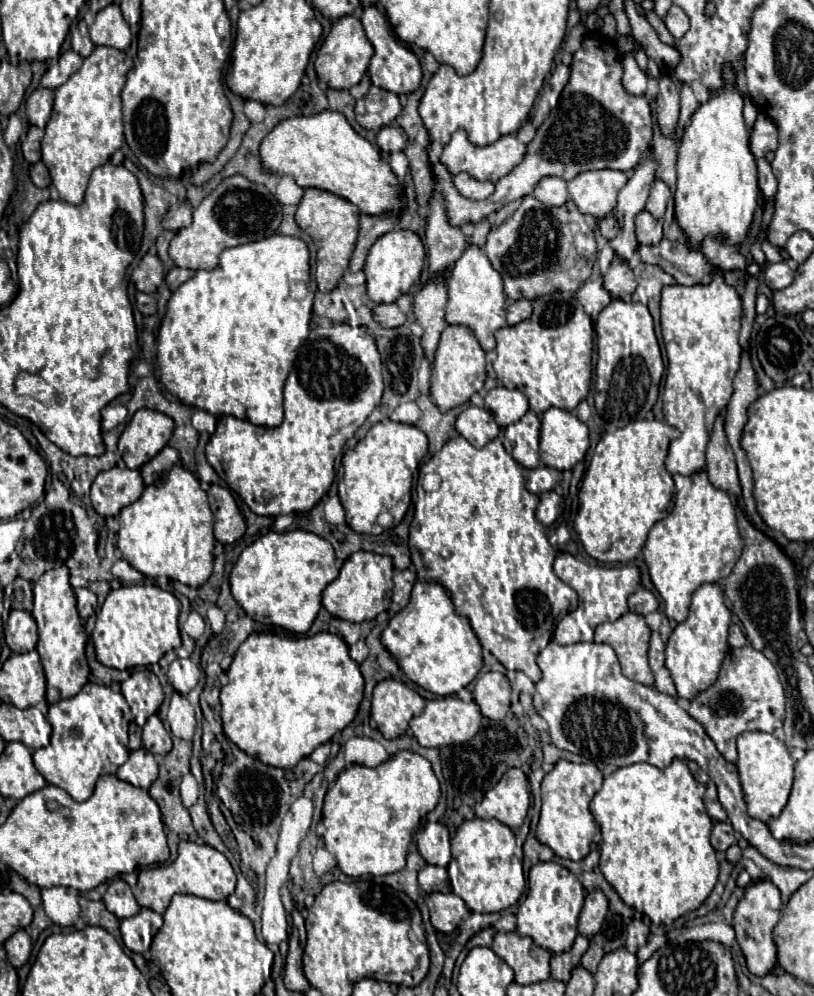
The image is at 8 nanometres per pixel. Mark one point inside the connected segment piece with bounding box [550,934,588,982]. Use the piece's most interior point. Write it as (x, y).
(561, 966)

